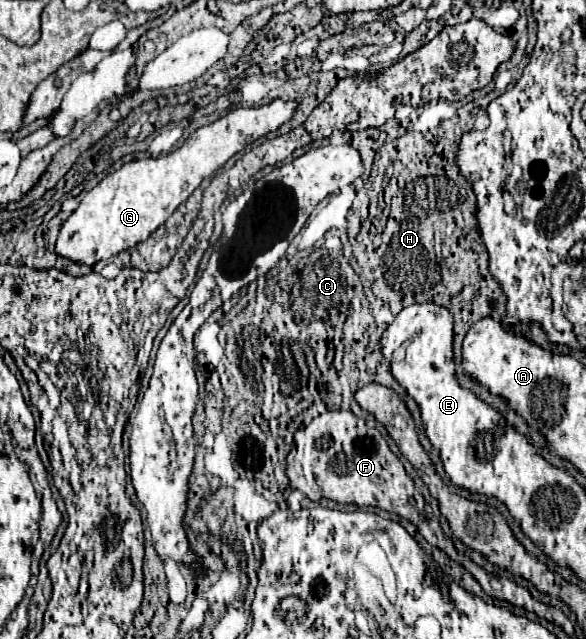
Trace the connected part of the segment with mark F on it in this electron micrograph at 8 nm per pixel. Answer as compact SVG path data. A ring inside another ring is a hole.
M329 410L295 434L295 446L287 456L287 476L291 486L309 500L329 498L339 504L371 506L399 514L401 518L411 520L429 542L431 530L441 530L437 518L427 518L423 514L423 496L417 492L415 482L405 472L401 460L389 450L381 432L371 428L365 418L357 418L351 410ZM337 446L345 454L341 472L337 472Z

